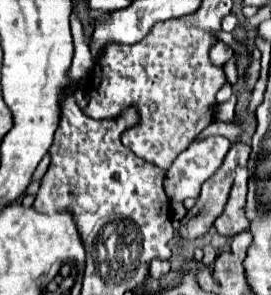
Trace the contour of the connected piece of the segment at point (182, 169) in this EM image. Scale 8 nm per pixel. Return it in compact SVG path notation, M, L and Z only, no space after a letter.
M211 135L211 137L205 137L205 139L193 141L175 159L171 169L167 171L167 177L165 177L165 193L167 193L167 197L171 201L185 201L187 197L197 199L199 191L201 191L201 185L219 169L219 165L223 163L229 147L231 147L231 141L227 137L221 137L221 135Z

